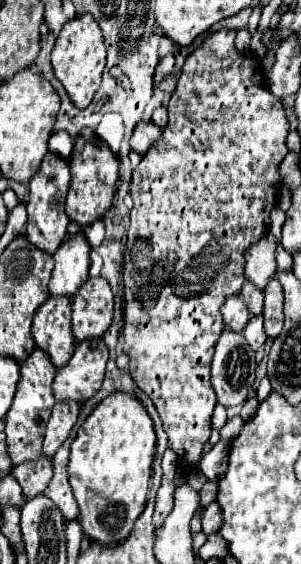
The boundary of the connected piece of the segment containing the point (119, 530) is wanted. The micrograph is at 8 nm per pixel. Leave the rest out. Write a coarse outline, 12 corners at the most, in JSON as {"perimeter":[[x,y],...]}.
{"perimeter":[[113,393],[71,443],[87,539],[117,545],[145,509],[155,429]]}

